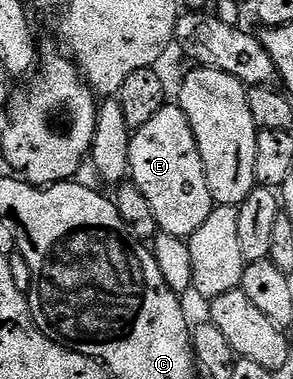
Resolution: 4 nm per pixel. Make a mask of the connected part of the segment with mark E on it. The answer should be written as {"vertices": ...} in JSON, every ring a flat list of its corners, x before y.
{"vertices":[[165,103,164,108,146,122,146,126,133,131,130,166,131,183,146,194,146,202,150,202,150,210,154,210,161,232,187,238,194,235,206,218,210,218,214,207,210,186,206,186,194,130,179,103]]}

